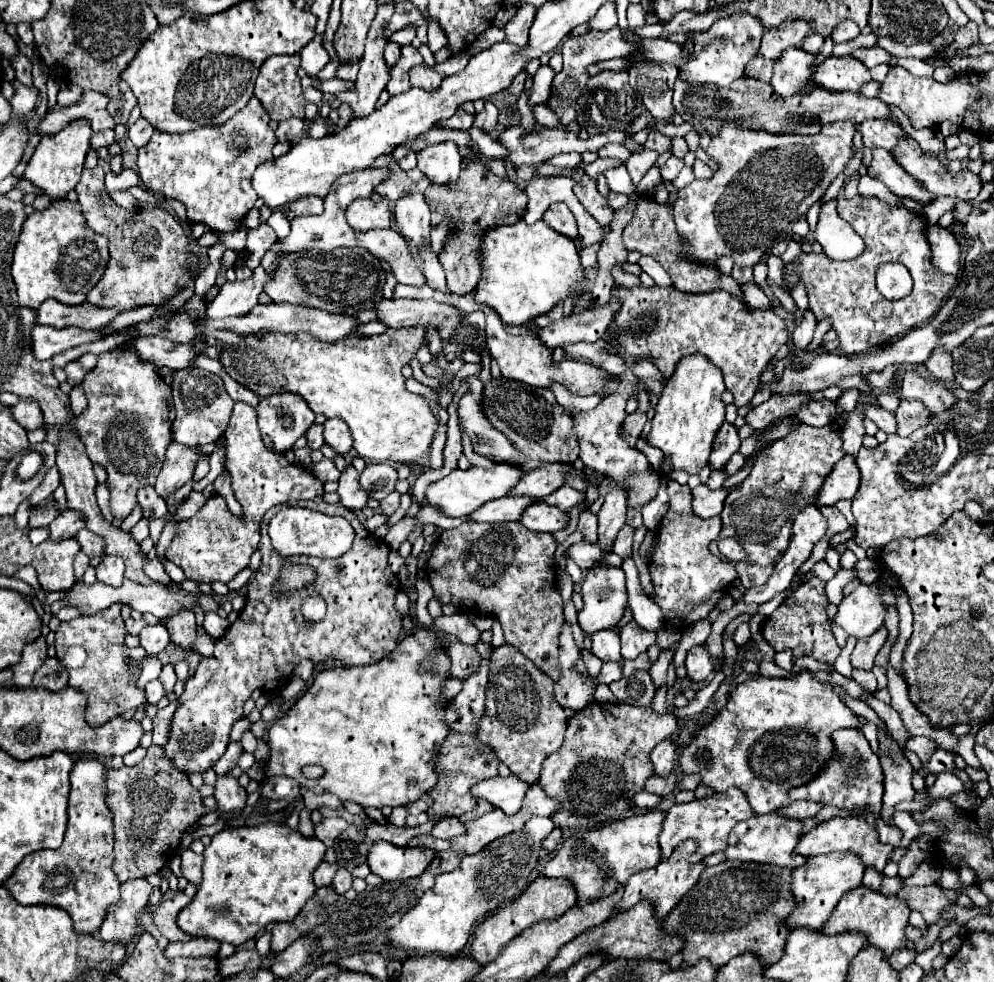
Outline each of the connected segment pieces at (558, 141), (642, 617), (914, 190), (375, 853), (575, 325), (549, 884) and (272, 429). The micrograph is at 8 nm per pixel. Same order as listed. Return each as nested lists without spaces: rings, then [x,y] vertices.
[[[515,125],[515,127],[509,127],[505,129],[497,141],[501,145],[507,147],[507,155],[509,159],[515,163],[515,165],[537,165],[537,163],[543,163],[547,161],[549,157],[557,155],[557,153],[571,153],[571,151],[577,151],[577,153],[585,153],[585,151],[599,151],[603,145],[607,143],[623,143],[629,135],[623,133],[623,131],[609,131],[609,133],[599,133],[599,135],[593,135],[589,139],[581,139],[581,137],[575,137],[573,133],[567,133],[567,131],[559,131],[559,129],[545,129],[545,127],[537,127],[535,133],[525,133],[525,129],[521,125]]]
[[[623,561],[621,569],[625,571],[627,577],[627,595],[629,595],[629,607],[633,609],[633,617],[635,621],[647,629],[647,631],[657,631],[663,627],[663,613],[661,609],[643,593],[641,583],[639,583],[639,575],[637,575],[637,567],[631,561]]]
[[[873,149],[873,161],[867,167],[867,173],[869,177],[875,177],[877,181],[881,181],[887,189],[891,189],[899,197],[911,197],[923,203],[933,201],[933,197],[929,197],[929,193],[925,193],[925,189],[921,189],[921,185],[917,185],[913,177],[909,177],[909,173],[905,173],[893,161],[893,157],[889,157],[889,151],[885,149]]]
[[[377,841],[371,845],[367,855],[367,865],[371,873],[381,877],[383,881],[403,881],[421,875],[433,859],[431,849],[405,847],[397,849],[397,845],[389,845],[385,841]]]
[[[611,299],[611,305],[607,305],[607,307],[595,307],[589,313],[563,317],[561,321],[555,321],[547,329],[539,329],[537,337],[549,349],[565,347],[565,345],[579,343],[579,341],[595,343],[605,335],[609,323],[613,319],[613,313],[617,309],[619,309],[619,301]]]
[[[543,875],[537,877],[533,881],[533,885],[529,885],[515,903],[499,909],[495,915],[487,917],[477,927],[475,939],[471,943],[471,957],[481,965],[487,965],[487,963],[495,961],[499,957],[501,949],[511,939],[521,935],[529,925],[533,925],[541,919],[555,919],[555,917],[563,915],[567,909],[571,909],[575,903],[577,903],[577,893],[575,893],[575,887],[569,879],[565,879],[565,877],[543,877]]]
[[[295,393],[263,397],[257,405],[259,431],[269,449],[285,453],[313,425],[315,413]]]

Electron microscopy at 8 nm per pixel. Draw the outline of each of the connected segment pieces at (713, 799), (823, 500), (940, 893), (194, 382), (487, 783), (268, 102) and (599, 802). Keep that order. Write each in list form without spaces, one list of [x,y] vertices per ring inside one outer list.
[[[731,787],[723,793],[715,793],[715,795],[705,797],[705,799],[695,799],[695,801],[685,803],[685,805],[673,805],[667,811],[667,817],[663,821],[663,831],[659,835],[661,855],[663,855],[663,859],[667,859],[679,843],[683,843],[687,839],[695,839],[699,843],[699,849],[695,851],[691,861],[703,861],[707,855],[711,855],[715,851],[723,851],[727,845],[727,837],[729,837],[731,829],[739,821],[749,819],[751,815],[755,815],[755,813],[753,813],[745,793],[737,787]]]
[[[845,455],[825,479],[817,505],[835,505],[839,499],[853,499],[859,487],[859,469],[853,455]]]
[[[939,885],[929,887],[903,887],[897,895],[907,901],[907,905],[915,911],[919,911],[927,925],[935,925],[939,921],[939,915],[955,903],[957,895],[963,893],[963,889],[941,889]]]
[[[203,369],[175,371],[175,375],[173,375],[173,405],[177,411],[177,417],[173,421],[173,439],[183,445],[207,445],[207,443],[219,441],[223,431],[227,429],[227,423],[229,423],[231,411],[233,411],[233,399],[227,395],[221,377],[215,373],[203,371]]]
[[[491,777],[485,779],[469,789],[469,793],[475,799],[483,799],[491,803],[495,809],[501,809],[505,815],[513,815],[521,809],[525,793],[527,793],[529,783],[523,783],[519,777]]]
[[[275,55],[265,61],[255,83],[255,97],[273,121],[305,117],[305,97],[299,83],[299,55]]]
[[[589,703],[567,721],[565,741],[557,753],[545,759],[539,783],[547,797],[559,801],[559,811],[551,821],[559,829],[579,831],[593,829],[597,823],[627,817],[633,797],[643,791],[645,781],[653,775],[649,753],[657,743],[677,733],[675,715],[653,713],[649,707]]]

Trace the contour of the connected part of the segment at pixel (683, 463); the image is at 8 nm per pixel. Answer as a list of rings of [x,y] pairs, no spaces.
[[[689,355],[679,361],[673,377],[661,393],[653,427],[645,437],[647,445],[663,451],[663,459],[671,465],[671,469],[697,475],[701,467],[707,465],[709,449],[713,449],[713,437],[725,419],[725,403],[721,401],[723,391],[725,383],[721,371],[711,367],[705,357]]]

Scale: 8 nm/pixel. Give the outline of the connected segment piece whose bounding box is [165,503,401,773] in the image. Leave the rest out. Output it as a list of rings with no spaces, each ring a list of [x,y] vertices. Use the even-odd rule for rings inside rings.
[[[283,503],[283,505],[271,507],[261,519],[259,549],[263,553],[263,559],[261,559],[261,567],[257,569],[253,579],[247,583],[247,597],[245,597],[247,603],[245,603],[241,615],[237,617],[235,623],[231,623],[229,631],[221,639],[217,639],[213,657],[201,659],[195,675],[185,681],[185,691],[179,697],[179,709],[173,719],[173,733],[169,737],[169,745],[165,747],[165,753],[185,773],[189,773],[189,771],[203,773],[209,767],[213,767],[219,761],[219,757],[225,753],[227,743],[229,743],[229,731],[231,731],[233,723],[243,717],[243,705],[251,697],[251,693],[255,689],[271,693],[275,689],[285,687],[287,679],[291,677],[293,667],[299,661],[311,659],[313,663],[319,663],[319,661],[327,661],[327,659],[337,659],[345,667],[373,665],[379,659],[383,659],[385,655],[389,655],[397,645],[397,639],[401,633],[401,615],[395,609],[395,595],[401,587],[401,581],[395,573],[391,573],[391,569],[387,565],[387,555],[391,549],[383,539],[377,539],[373,533],[369,533],[363,527],[363,523],[355,517],[355,513],[351,513],[351,511],[349,511],[349,523],[355,529],[355,545],[345,555],[335,557],[335,559],[317,559],[317,557],[303,557],[303,555],[293,555],[293,557],[285,559],[289,563],[313,565],[313,569],[317,571],[317,581],[301,591],[287,595],[287,597],[273,593],[273,581],[277,579],[283,557],[273,549],[271,539],[267,537],[267,523],[283,507],[289,507],[289,505]],[[313,595],[319,595],[327,601],[327,615],[323,617],[323,621],[317,621],[317,623],[307,621],[301,613],[301,603]]]

